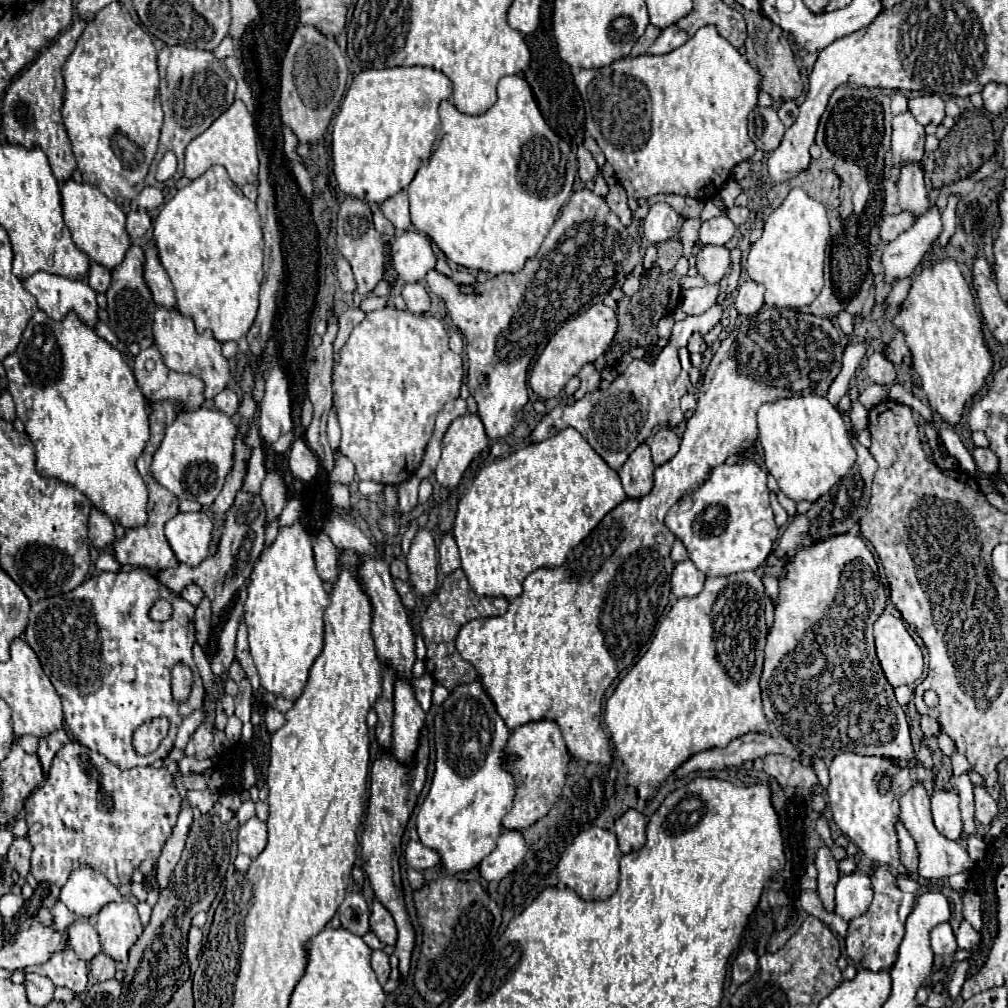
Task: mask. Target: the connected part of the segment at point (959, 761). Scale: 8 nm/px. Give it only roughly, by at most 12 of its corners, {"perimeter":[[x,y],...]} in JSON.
{"perimeter":[[957,752],[951,758],[953,774],[969,774],[971,764]]}

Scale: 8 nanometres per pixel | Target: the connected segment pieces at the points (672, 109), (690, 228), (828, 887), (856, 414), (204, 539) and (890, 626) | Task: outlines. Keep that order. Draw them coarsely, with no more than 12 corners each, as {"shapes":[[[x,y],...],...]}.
{"shapes":[[[715,26],[575,74],[633,198],[707,202],[761,74]],[[687,218],[681,226],[685,254],[691,252],[701,228],[699,218]],[[829,846],[815,858],[819,898],[833,912],[833,888],[839,880],[837,860]],[[859,404],[851,406],[851,420],[855,430],[861,432],[867,426],[869,412]],[[179,512],[165,536],[179,562],[209,556],[213,522],[205,512]],[[901,618],[875,622],[881,668],[893,688],[915,684],[923,652]]]}

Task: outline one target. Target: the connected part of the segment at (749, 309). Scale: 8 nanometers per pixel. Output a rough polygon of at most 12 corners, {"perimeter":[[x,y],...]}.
{"perimeter":[[745,280],[735,310],[755,316],[763,306],[763,284]]}

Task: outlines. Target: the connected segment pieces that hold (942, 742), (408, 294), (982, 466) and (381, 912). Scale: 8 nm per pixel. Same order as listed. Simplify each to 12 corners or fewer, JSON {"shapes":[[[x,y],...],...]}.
{"shapes":[[[945,733],[937,736],[938,745],[944,755],[952,757],[957,752],[953,740]],[[421,282],[405,284],[403,298],[413,314],[423,314],[431,298]],[[975,448],[973,458],[981,472],[995,476],[999,458],[991,448]],[[379,900],[371,906],[371,932],[383,944],[397,940],[393,916]]]}

